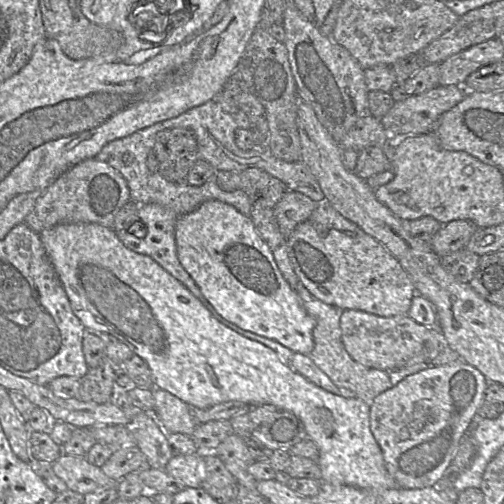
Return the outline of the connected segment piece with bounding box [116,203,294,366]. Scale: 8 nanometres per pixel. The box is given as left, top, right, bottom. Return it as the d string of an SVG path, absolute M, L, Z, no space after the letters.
M148 203L141 204L139 206L138 216L144 223L144 225L141 225L139 223L140 227L137 230L131 233L128 230L116 231L117 237L127 248L153 258L162 268L170 273L175 279L180 281L196 298L198 298L201 303L211 312L211 314L222 324L234 330L235 332L247 337L248 339L256 340L257 342L260 342L263 345L269 347L277 353L282 363L288 366L292 365L292 359L294 355L294 352L292 350L283 346L275 340L257 335L250 331L243 330L235 324L226 321L215 311L212 305L202 295L200 288L188 274L188 272L183 268L178 259L175 241L175 226L179 216L175 213L175 211L157 203Z

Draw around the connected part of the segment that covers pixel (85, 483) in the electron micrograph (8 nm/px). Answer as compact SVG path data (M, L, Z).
M62 453L52 463L52 468L68 489L83 495L97 490L117 488L119 482L108 477L100 467L89 463L85 457Z

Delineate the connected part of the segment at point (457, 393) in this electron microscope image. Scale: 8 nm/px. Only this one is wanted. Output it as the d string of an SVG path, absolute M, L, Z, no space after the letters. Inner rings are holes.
M460 360L456 363L427 368L425 370L407 376L397 385L379 394L374 399L370 408L370 430L382 451L382 455L387 471L394 478L399 488L422 489L422 488L433 487L444 476L448 466L451 464L452 460L454 459L458 447L463 437L466 435L469 426L473 421L475 421L478 418L477 412L483 403L484 394L486 388L488 387L488 384L489 382L487 381L487 379L477 368Z

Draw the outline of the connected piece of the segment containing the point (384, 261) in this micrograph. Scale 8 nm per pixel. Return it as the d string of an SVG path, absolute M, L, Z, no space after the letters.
M325 199L310 217L297 225L287 238L288 255L303 286L323 303L343 310L358 310L381 317L406 315L416 290L400 262L381 243L347 220Z

